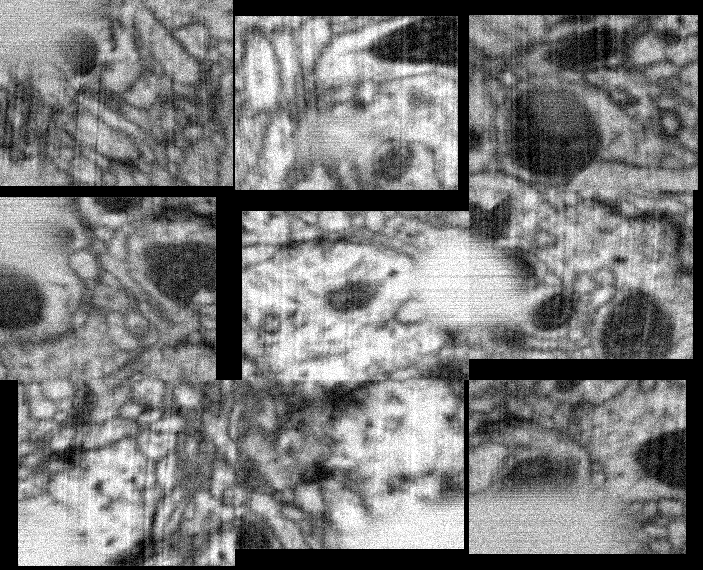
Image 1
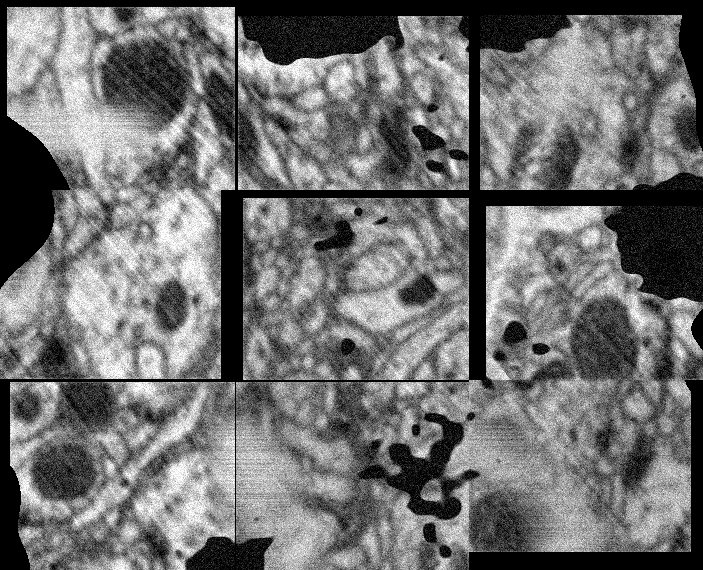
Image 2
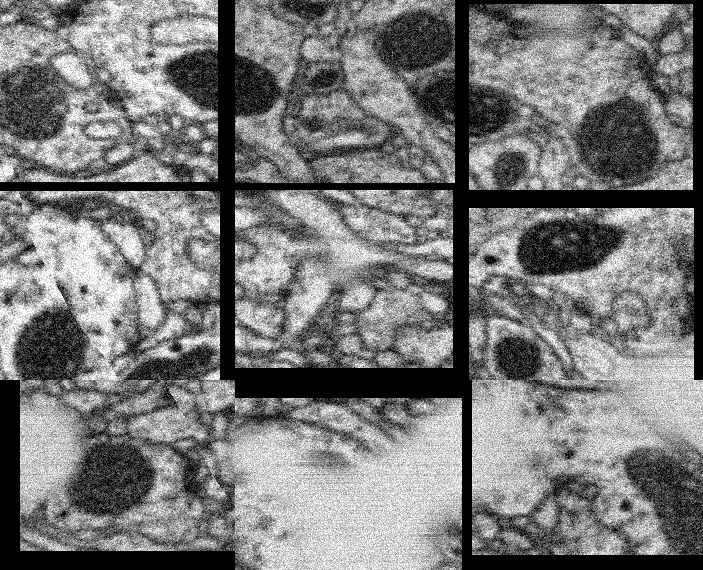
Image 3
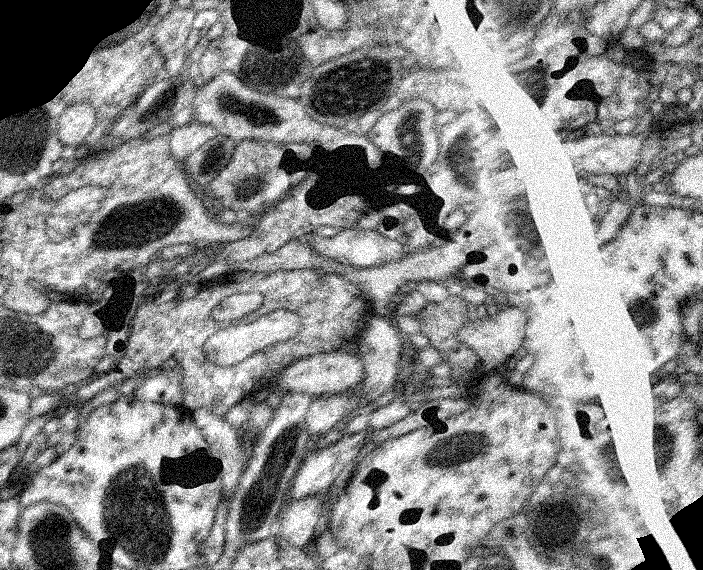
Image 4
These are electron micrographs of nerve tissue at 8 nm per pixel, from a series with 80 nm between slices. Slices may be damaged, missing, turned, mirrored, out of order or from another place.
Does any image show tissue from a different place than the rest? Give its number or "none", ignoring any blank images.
none

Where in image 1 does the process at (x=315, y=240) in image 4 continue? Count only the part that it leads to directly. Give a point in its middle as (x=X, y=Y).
(x=196, y=39)

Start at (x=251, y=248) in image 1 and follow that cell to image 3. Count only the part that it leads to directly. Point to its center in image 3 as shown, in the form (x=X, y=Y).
(x=218, y=396)

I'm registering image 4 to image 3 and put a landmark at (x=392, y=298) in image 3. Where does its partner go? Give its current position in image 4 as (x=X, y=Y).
(x=446, y=307)

